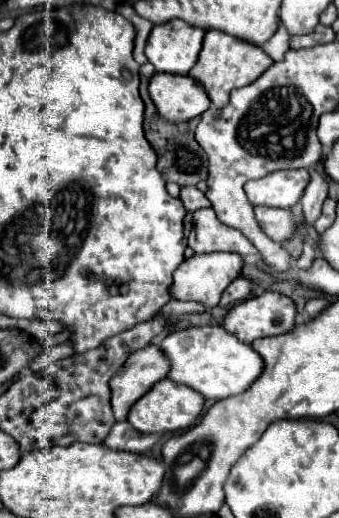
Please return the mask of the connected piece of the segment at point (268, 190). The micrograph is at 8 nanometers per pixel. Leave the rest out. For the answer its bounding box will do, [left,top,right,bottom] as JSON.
[244,169,310,209]

